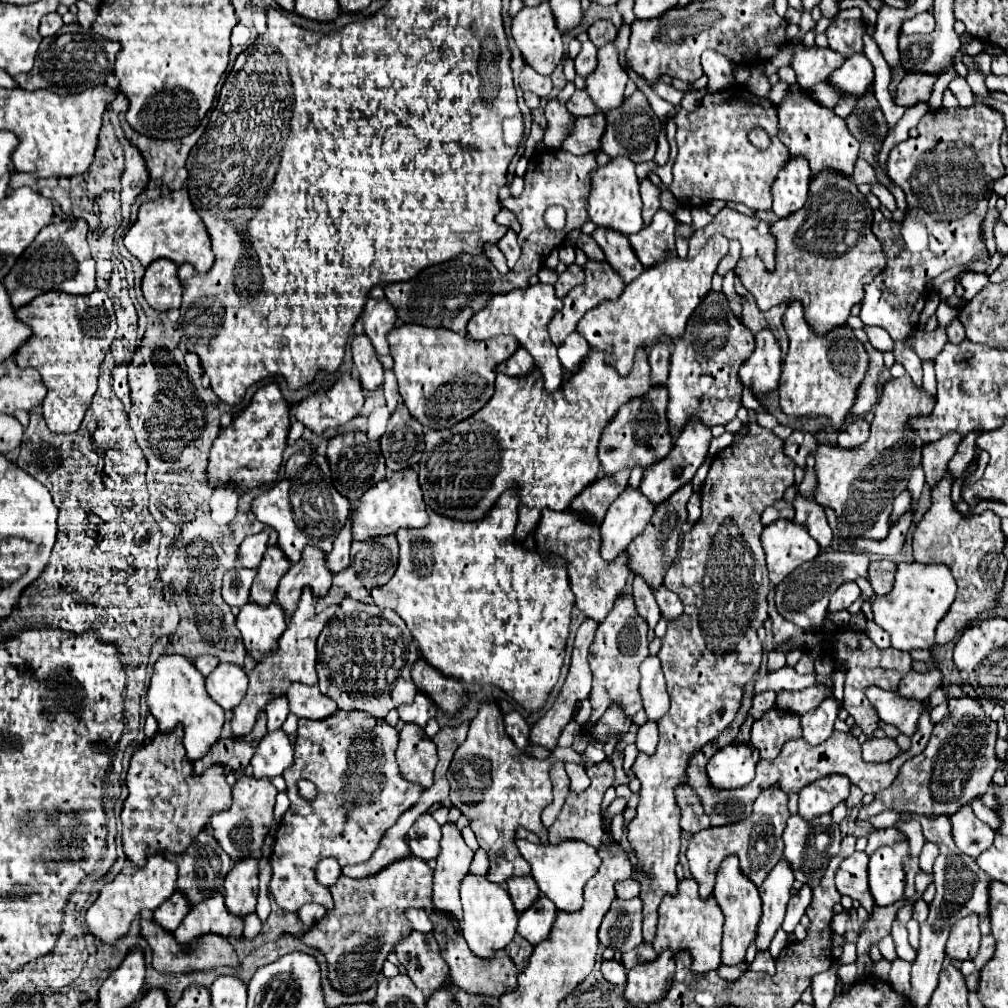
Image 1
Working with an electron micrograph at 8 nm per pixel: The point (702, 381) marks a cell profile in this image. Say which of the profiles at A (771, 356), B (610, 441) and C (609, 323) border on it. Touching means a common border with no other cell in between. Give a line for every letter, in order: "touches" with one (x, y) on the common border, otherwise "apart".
A: touches (746, 361)
B: touches (666, 413)
C: touches (690, 317)

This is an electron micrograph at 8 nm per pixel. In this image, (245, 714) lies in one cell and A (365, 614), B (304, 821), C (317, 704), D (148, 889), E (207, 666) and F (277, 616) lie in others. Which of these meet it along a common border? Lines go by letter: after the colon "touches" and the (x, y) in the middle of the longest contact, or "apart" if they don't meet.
A: touches (326, 623)
B: apart
C: touches (300, 682)
D: apart
E: apart
F: touches (277, 642)

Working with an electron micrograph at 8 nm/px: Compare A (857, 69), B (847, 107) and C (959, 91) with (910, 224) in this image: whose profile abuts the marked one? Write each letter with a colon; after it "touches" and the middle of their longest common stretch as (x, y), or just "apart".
A: apart
B: apart
C: touches (966, 107)

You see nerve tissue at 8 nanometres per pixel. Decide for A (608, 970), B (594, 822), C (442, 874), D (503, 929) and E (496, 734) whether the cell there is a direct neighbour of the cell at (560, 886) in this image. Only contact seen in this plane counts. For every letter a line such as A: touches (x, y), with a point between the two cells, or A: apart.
A: apart
B: touches (575, 840)
C: apart
D: apart
E: touches (522, 857)

